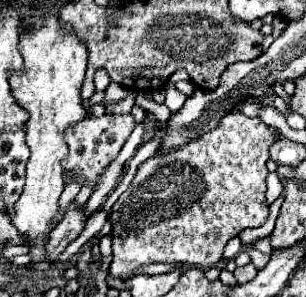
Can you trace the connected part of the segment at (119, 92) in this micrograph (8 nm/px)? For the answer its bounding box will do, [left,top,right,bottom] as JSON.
[102,82,129,106]

